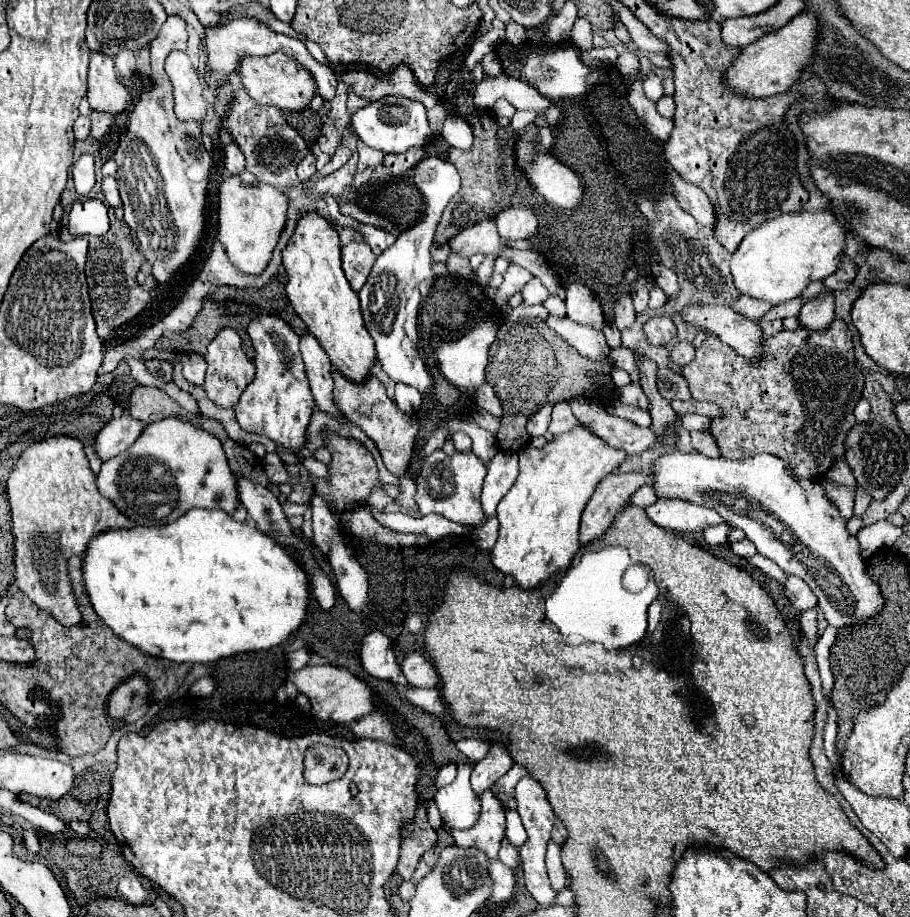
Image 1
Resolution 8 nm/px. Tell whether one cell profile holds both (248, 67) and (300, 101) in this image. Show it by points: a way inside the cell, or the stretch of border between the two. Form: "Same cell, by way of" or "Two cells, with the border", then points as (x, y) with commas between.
Same cell, by way of (262, 87), (279, 87), (294, 102)

